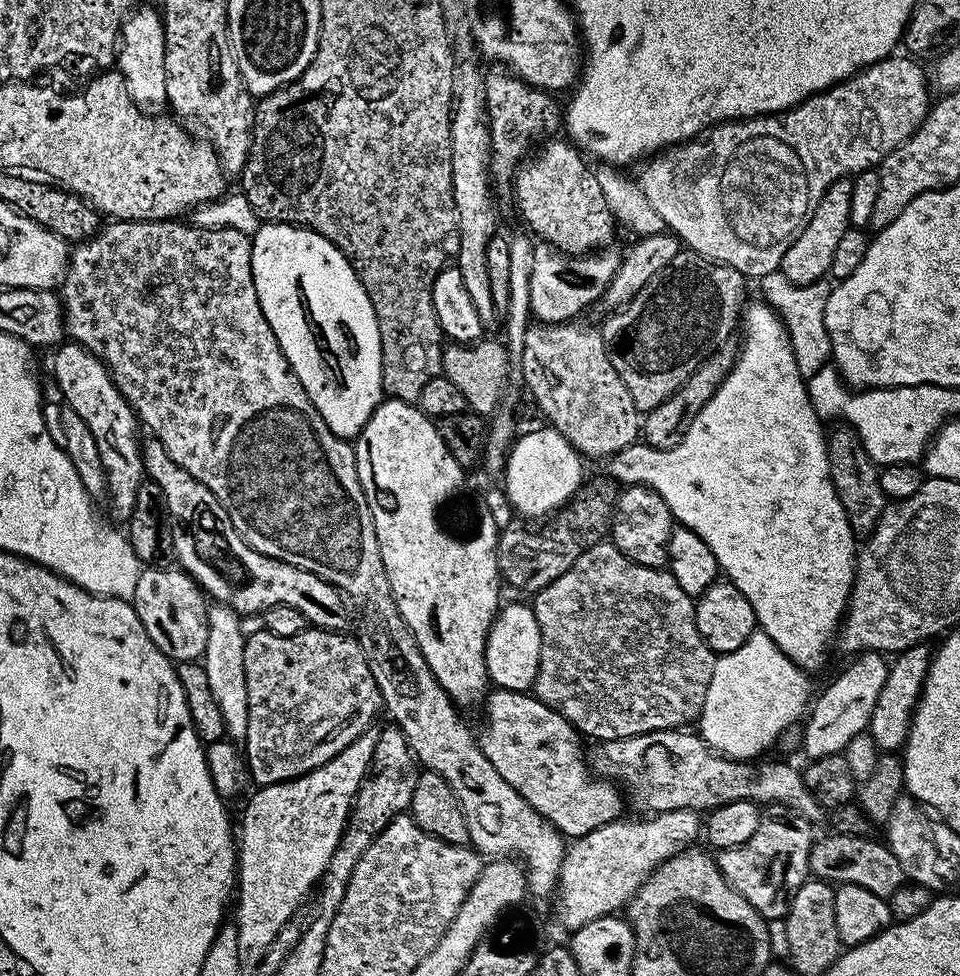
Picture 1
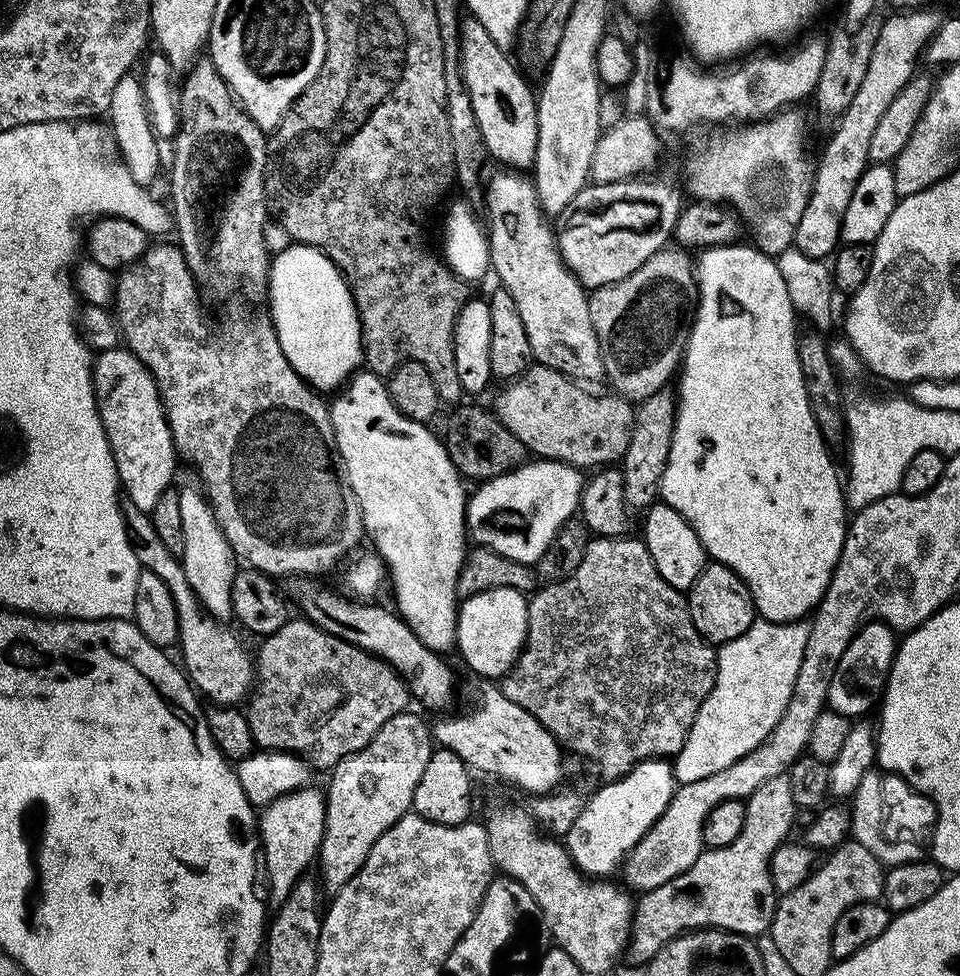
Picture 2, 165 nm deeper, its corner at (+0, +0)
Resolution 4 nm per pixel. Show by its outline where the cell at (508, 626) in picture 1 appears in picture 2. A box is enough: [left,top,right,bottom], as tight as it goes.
[456,588,528,678]

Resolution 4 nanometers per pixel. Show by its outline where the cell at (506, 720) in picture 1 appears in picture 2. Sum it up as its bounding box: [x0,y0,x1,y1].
[300,588,452,708]

